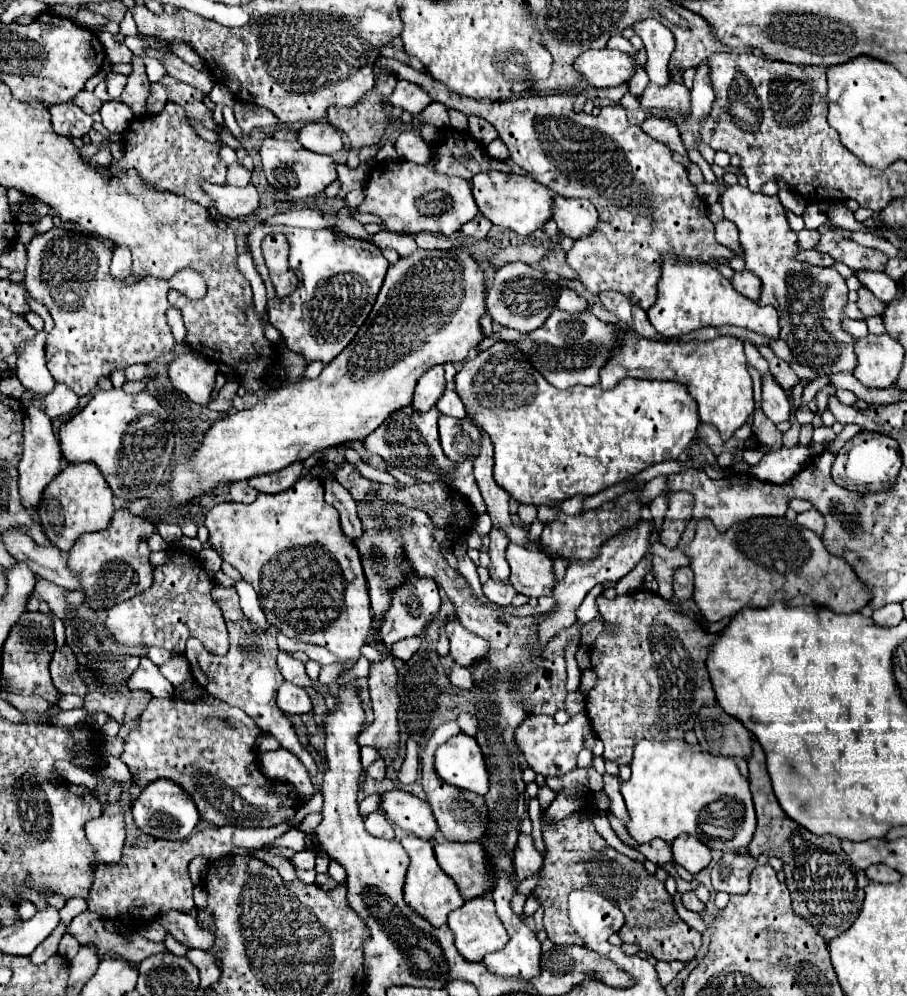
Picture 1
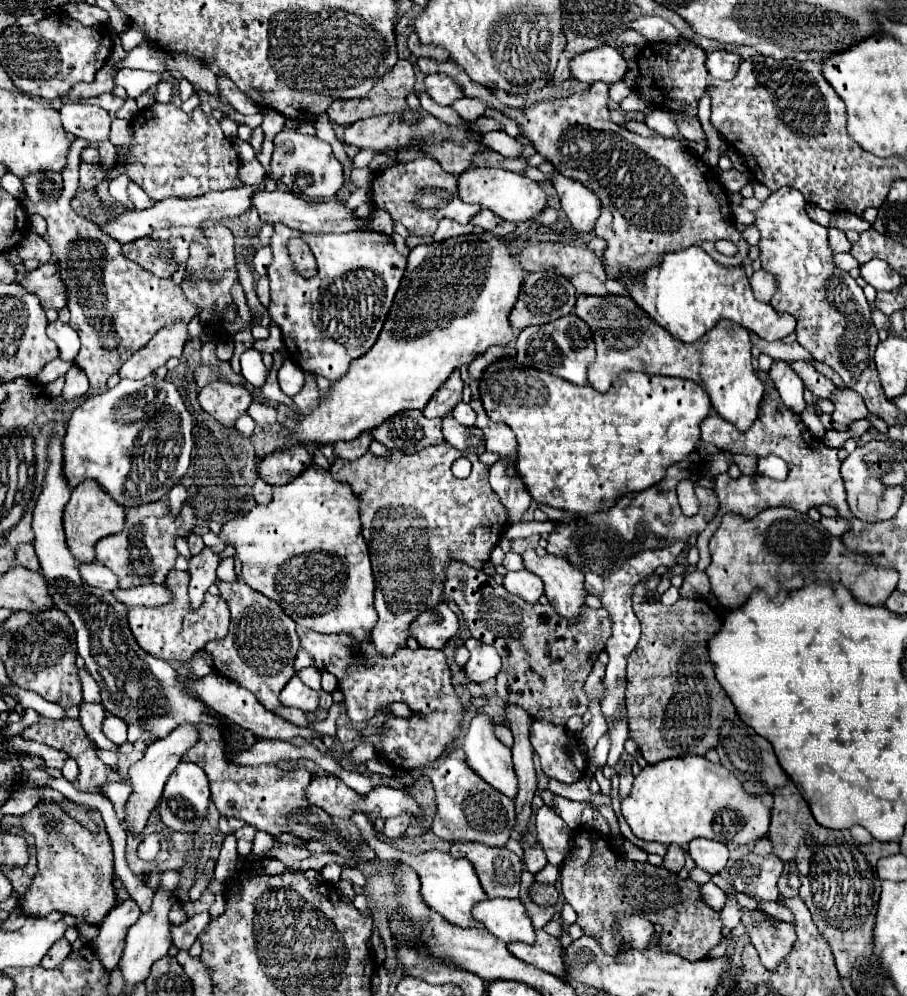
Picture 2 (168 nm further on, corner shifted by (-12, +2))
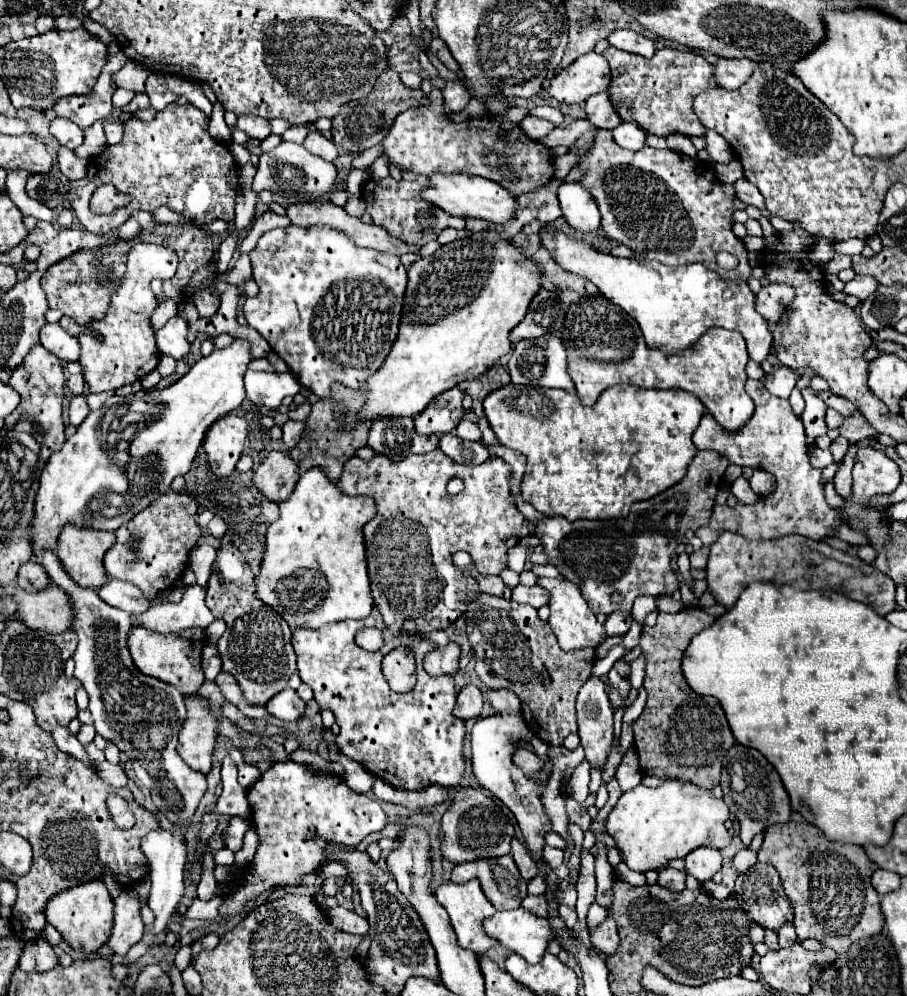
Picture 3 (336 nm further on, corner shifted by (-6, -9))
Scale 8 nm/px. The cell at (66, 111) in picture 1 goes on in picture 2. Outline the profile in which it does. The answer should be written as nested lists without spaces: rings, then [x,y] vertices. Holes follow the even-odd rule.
[[[64,102],[60,108],[62,126],[64,130],[74,138],[84,138],[92,146],[96,146],[102,140],[108,140],[110,136],[110,124],[112,118],[108,112],[82,104],[82,102]]]

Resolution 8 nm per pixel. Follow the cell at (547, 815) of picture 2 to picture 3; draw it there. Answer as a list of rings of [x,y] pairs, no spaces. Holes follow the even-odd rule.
[[[544,847],[544,859],[546,859],[546,863],[548,863],[552,869],[556,869],[556,867],[560,867],[560,865],[562,865],[564,855],[562,855],[562,851],[560,851],[560,849]]]

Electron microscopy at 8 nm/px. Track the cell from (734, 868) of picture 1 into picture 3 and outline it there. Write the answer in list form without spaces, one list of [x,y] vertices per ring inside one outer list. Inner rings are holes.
[[[756,863],[746,873],[740,873],[740,877],[736,881],[736,897],[742,903],[742,909],[746,909],[746,913],[764,929],[778,931],[784,923],[794,919],[792,903],[784,893],[784,887],[782,887],[782,881],[780,881],[776,869],[770,865]]]

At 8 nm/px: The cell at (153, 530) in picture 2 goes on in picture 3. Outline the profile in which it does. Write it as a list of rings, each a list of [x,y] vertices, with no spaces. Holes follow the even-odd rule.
[[[188,489],[166,491],[166,495],[158,497],[158,501],[146,507],[142,515],[136,515],[130,519],[130,523],[124,523],[116,531],[116,545],[104,557],[106,573],[114,579],[130,581],[142,587],[142,593],[150,601],[166,589],[172,589],[180,581],[184,567],[188,567],[190,551],[204,535],[204,529],[200,529],[196,515],[198,503],[188,493]]]

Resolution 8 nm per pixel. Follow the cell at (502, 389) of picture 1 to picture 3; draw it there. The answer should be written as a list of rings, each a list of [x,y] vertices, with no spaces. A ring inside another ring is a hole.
[[[510,383],[492,391],[484,399],[484,411],[498,441],[526,455],[528,467],[520,487],[522,499],[546,517],[560,515],[568,521],[626,517],[632,503],[646,501],[676,485],[698,453],[692,443],[692,433],[706,413],[706,407],[686,391],[614,385],[602,391],[592,407],[584,407],[576,393],[562,389],[542,389],[542,395],[536,389],[520,389],[522,387]]]

